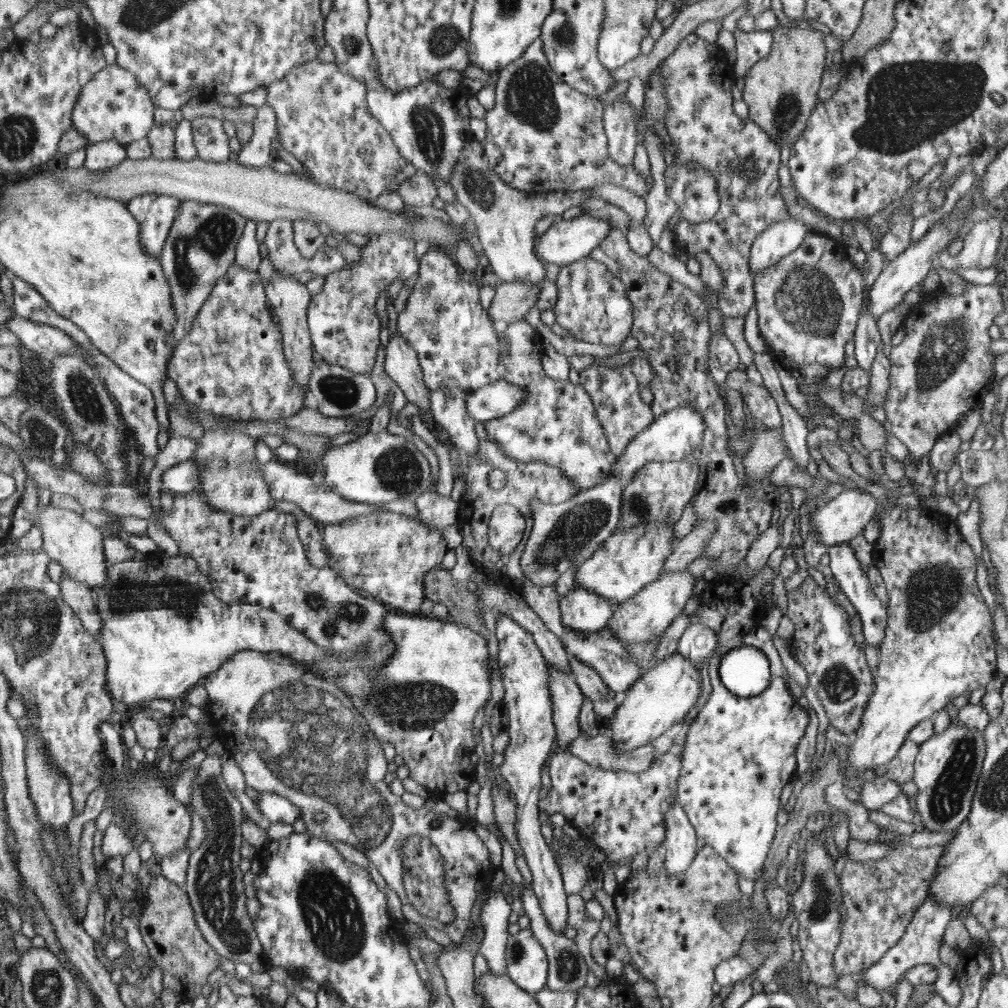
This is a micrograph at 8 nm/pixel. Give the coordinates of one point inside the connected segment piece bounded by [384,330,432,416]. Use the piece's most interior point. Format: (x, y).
(401, 363)

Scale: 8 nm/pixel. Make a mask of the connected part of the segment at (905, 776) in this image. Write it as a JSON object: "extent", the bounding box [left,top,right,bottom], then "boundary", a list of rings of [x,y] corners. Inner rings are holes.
{"extent":[878,738,919,786],"boundary":[[[907,738],[904,740],[904,744],[898,748],[894,760],[880,766],[878,772],[902,786],[904,782],[913,780],[915,758],[918,753],[919,745]]]}

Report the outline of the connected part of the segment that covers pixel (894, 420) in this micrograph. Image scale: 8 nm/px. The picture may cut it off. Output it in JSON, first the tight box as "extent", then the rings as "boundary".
{"extent":[883,282,1004,465],"boundary":[[[966,282],[966,291],[959,295],[946,293],[942,286],[931,290],[930,293],[922,297],[921,301],[916,304],[905,317],[905,336],[903,341],[888,350],[891,364],[889,374],[890,389],[888,389],[888,393],[886,393],[886,400],[884,400],[883,408],[886,412],[886,422],[884,422],[883,427],[885,428],[887,435],[898,438],[898,440],[906,446],[909,453],[908,458],[913,461],[913,464],[916,465],[924,458],[924,456],[926,456],[926,454],[931,452],[941,435],[945,435],[947,432],[956,427],[958,419],[962,416],[962,414],[976,408],[976,406],[981,406],[984,397],[991,391],[995,376],[994,359],[996,356],[994,356],[994,354],[992,354],[992,350],[990,350],[990,341],[992,341],[992,338],[988,335],[988,328],[990,325],[994,324],[994,317],[1002,311],[1004,311],[1004,303],[998,286],[995,284],[979,285]]]}

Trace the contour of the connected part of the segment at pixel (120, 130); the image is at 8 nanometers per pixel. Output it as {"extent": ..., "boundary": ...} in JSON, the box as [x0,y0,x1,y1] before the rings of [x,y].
{"extent":[72,63,156,147],"boundary":[[[115,63],[100,70],[91,82],[83,86],[75,108],[72,109],[72,122],[74,123],[72,127],[76,128],[80,134],[84,134],[84,138],[88,140],[87,146],[90,146],[90,142],[94,144],[94,142],[102,142],[102,140],[116,140],[118,144],[127,147],[130,142],[148,136],[148,132],[154,124],[154,110],[156,110],[156,104],[144,83],[141,83],[132,71],[124,70]]]}

